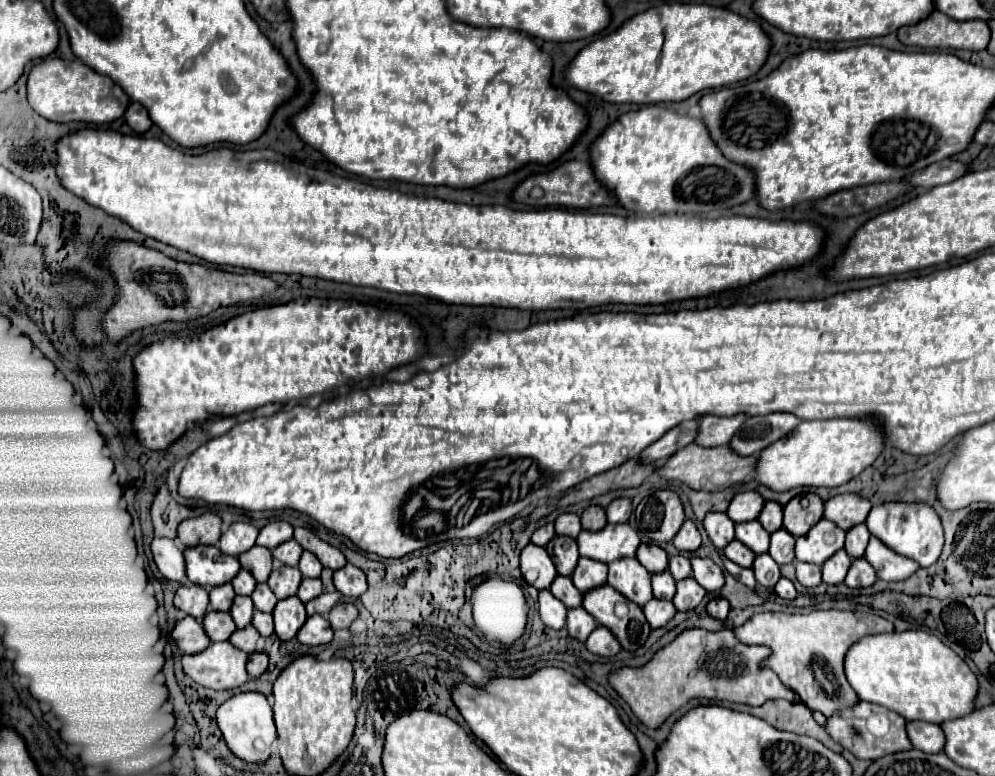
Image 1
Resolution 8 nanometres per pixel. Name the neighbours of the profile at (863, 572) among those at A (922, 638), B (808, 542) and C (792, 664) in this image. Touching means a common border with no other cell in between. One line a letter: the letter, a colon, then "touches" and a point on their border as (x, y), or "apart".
A: apart
B: apart
C: apart

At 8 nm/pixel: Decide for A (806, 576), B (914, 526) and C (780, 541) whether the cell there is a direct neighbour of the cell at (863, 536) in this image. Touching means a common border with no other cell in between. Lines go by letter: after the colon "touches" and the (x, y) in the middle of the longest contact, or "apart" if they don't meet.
A: apart
B: touches (868, 529)
C: apart

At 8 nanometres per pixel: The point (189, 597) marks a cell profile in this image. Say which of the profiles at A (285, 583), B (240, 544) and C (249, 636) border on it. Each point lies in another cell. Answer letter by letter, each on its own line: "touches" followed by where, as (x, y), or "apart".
A: apart
B: apart
C: apart

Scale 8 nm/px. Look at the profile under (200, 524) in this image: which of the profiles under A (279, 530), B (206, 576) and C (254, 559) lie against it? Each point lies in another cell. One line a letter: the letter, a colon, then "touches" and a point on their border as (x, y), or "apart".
A: apart
B: touches (200, 545)
C: apart

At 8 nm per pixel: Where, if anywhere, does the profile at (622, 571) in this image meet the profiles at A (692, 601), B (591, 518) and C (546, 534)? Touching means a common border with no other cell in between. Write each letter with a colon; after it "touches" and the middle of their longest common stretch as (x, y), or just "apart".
A: apart
B: apart
C: apart

